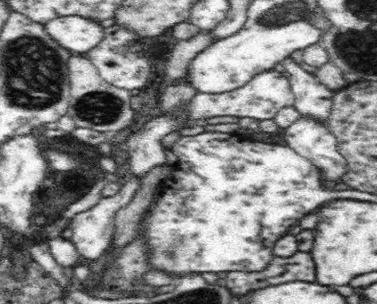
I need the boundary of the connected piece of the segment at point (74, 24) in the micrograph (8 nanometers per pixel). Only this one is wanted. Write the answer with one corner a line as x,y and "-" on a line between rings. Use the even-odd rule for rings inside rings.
60,16
44,24
46,33
73,54
84,54
104,38
99,22
82,16

